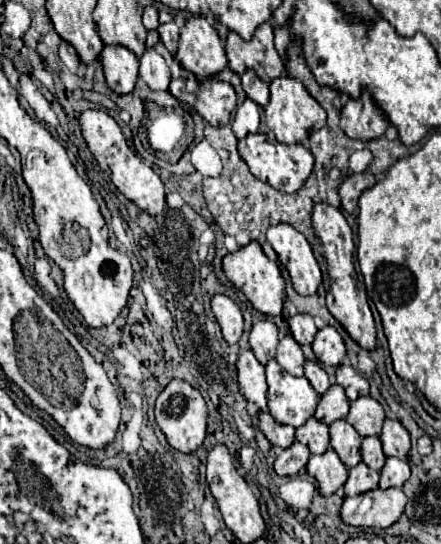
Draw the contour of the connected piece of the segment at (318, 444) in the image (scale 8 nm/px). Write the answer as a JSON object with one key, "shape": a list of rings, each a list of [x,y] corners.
{"shape":[[[311,416],[303,426],[297,428],[297,442],[307,444],[311,454],[323,454],[329,448],[329,426]]]}

